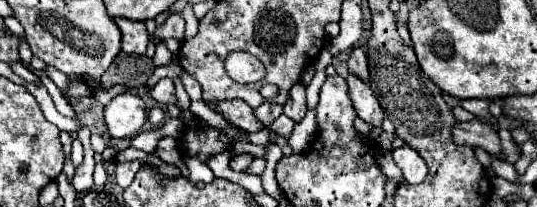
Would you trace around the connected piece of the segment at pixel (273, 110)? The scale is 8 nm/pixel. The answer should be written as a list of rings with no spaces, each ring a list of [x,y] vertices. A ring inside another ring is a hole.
[[[264,102],[262,106],[258,106],[258,108],[254,110],[254,116],[258,118],[258,122],[262,122],[266,128],[268,128],[280,114],[282,114],[282,106],[272,104],[272,102]]]

